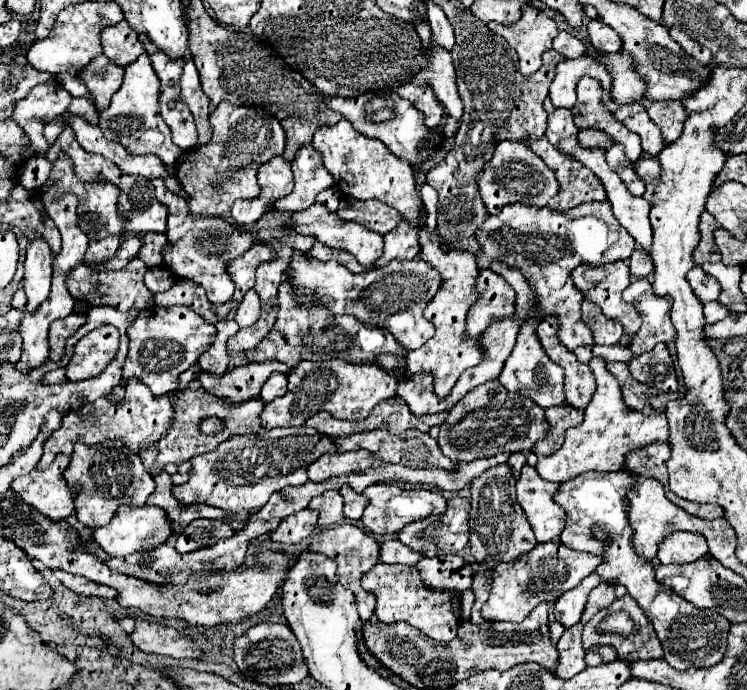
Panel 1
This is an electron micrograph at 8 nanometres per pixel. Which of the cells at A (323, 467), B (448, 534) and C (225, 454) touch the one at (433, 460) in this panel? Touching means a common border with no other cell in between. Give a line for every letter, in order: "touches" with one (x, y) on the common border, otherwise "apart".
A: touches (357, 450)
B: apart
C: touches (332, 442)

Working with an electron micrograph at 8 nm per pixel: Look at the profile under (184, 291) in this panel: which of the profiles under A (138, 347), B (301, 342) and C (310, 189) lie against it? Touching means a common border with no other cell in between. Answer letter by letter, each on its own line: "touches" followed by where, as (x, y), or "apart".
A: touches (190, 308)
B: apart
C: apart

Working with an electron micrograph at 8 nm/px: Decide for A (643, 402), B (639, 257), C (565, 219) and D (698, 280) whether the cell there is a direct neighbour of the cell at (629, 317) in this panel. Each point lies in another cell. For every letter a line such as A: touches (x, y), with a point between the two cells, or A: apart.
A: apart
B: touches (629, 269)
C: touches (590, 263)
D: apart

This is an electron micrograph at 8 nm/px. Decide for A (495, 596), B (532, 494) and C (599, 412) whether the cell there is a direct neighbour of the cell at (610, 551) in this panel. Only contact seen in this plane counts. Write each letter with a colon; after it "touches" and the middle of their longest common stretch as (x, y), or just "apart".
A: touches (583, 551)
B: touches (562, 508)
C: touches (592, 471)

